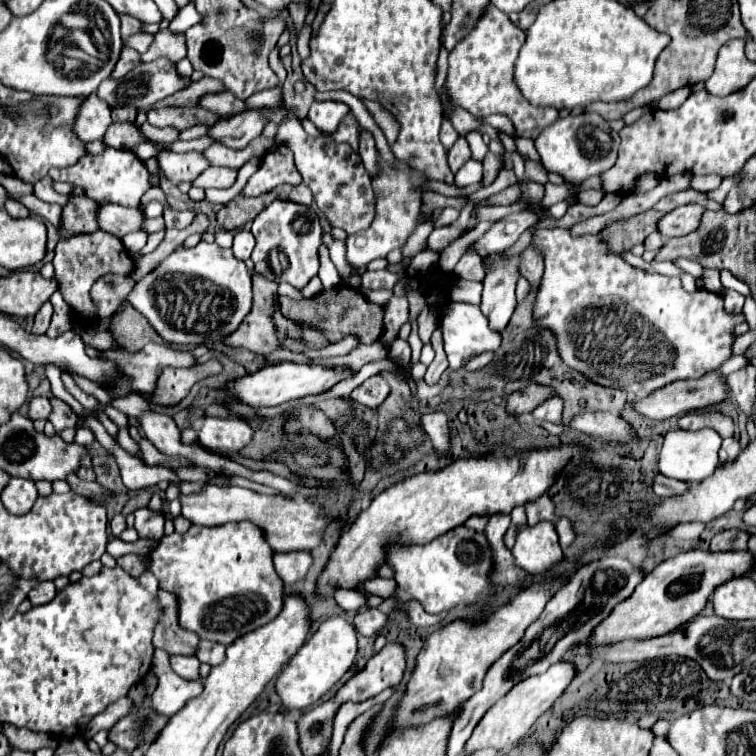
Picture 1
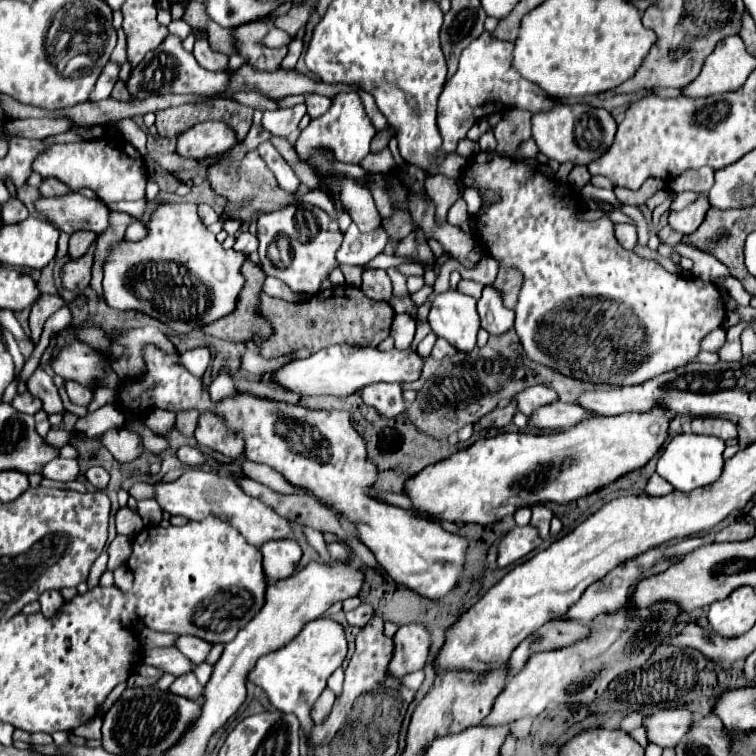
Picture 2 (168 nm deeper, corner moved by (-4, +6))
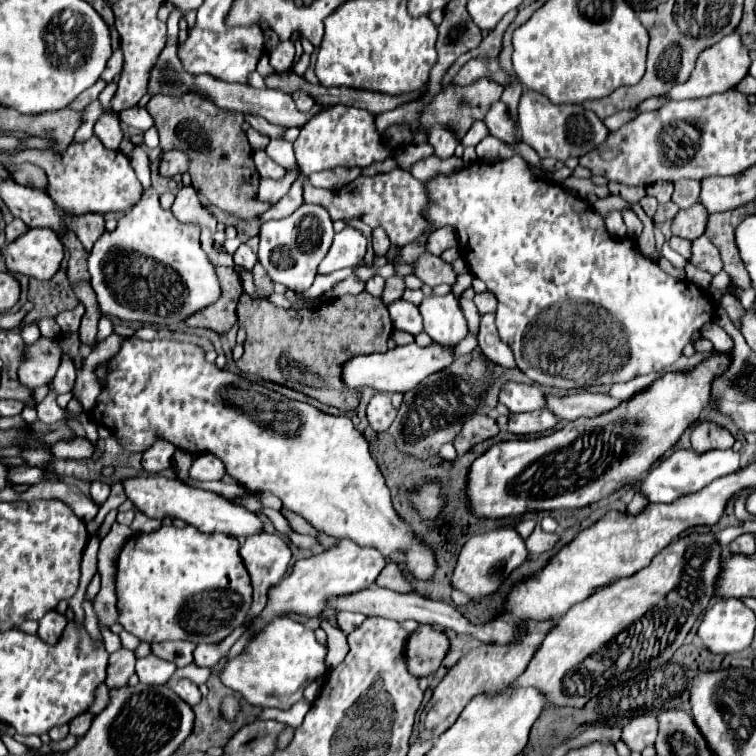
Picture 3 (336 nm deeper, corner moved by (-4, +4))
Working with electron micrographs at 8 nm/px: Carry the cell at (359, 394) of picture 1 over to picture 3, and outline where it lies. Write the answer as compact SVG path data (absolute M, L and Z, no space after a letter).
M375 394L367 406L367 420L375 432L385 432L395 420L397 410L391 404L389 394Z

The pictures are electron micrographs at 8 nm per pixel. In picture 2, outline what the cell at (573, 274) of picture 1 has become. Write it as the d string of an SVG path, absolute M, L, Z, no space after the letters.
M495 152L475 154L461 180L465 186L475 186L481 194L491 188L501 196L497 204L481 206L477 212L475 236L485 244L489 254L501 262L501 266L515 266L525 276L515 306L515 330L525 352L531 354L537 364L583 382L637 386L693 362L701 352L701 340L709 332L721 328L725 306L721 292L713 282L681 278L653 260L627 252L617 242L615 226L609 218L593 222L577 220L577 200L573 198L571 186L555 184L537 176L535 170L523 162L513 162Z

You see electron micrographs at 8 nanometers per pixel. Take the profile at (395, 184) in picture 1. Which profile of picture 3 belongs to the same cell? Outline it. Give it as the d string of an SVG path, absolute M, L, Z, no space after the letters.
M345 226L339 234L335 234L333 244L331 244L327 256L323 258L323 262L319 264L317 272L331 274L335 270L355 266L357 262L363 260L365 246L367 246L367 238L357 228Z

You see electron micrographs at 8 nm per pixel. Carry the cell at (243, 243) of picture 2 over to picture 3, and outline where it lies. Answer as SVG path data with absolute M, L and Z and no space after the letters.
M241 244L239 250L233 254L233 260L235 260L237 266L243 266L245 270L253 270L253 266L257 262L257 256L253 254L253 250L247 244Z

